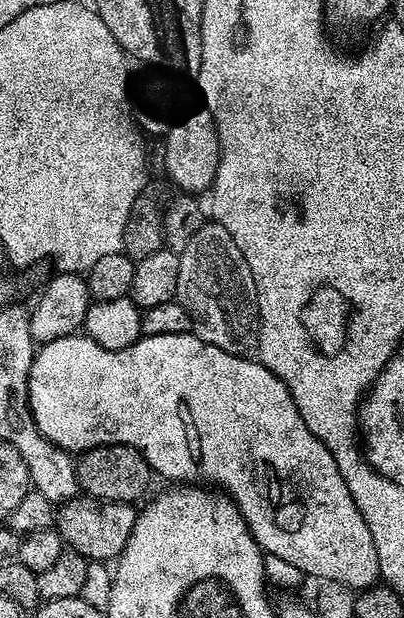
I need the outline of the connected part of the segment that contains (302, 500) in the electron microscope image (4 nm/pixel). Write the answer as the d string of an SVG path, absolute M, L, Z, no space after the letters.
M192 331L183 334L142 336L131 347L123 350L107 350L84 334L55 338L40 345L33 356L29 376L29 410L35 426L42 435L54 447L61 448L67 453L80 454L86 452L88 448L98 448L104 444L124 444L126 448L136 448L156 475L158 472L163 479L169 480L165 482L184 482L189 486L200 484L220 486L233 501L233 505L243 514L262 553L283 558L292 566L298 567L306 577L317 576L318 581L343 582L343 586L351 586L354 590L374 587L378 583L381 571L375 550L375 538L371 538L371 530L367 530L367 522L363 514L359 514L359 506L355 506L355 498L351 498L351 490L347 490L347 482L343 482L343 474L339 474L339 466L335 466L335 458L331 450L323 446L323 442L319 442L319 438L315 438L311 430L307 430L291 398L291 390L287 390L285 383L275 374L271 374L271 370L267 370L267 366L263 366L260 360L245 359L249 358L242 358L236 352L228 352L219 346L211 346L203 342Z

